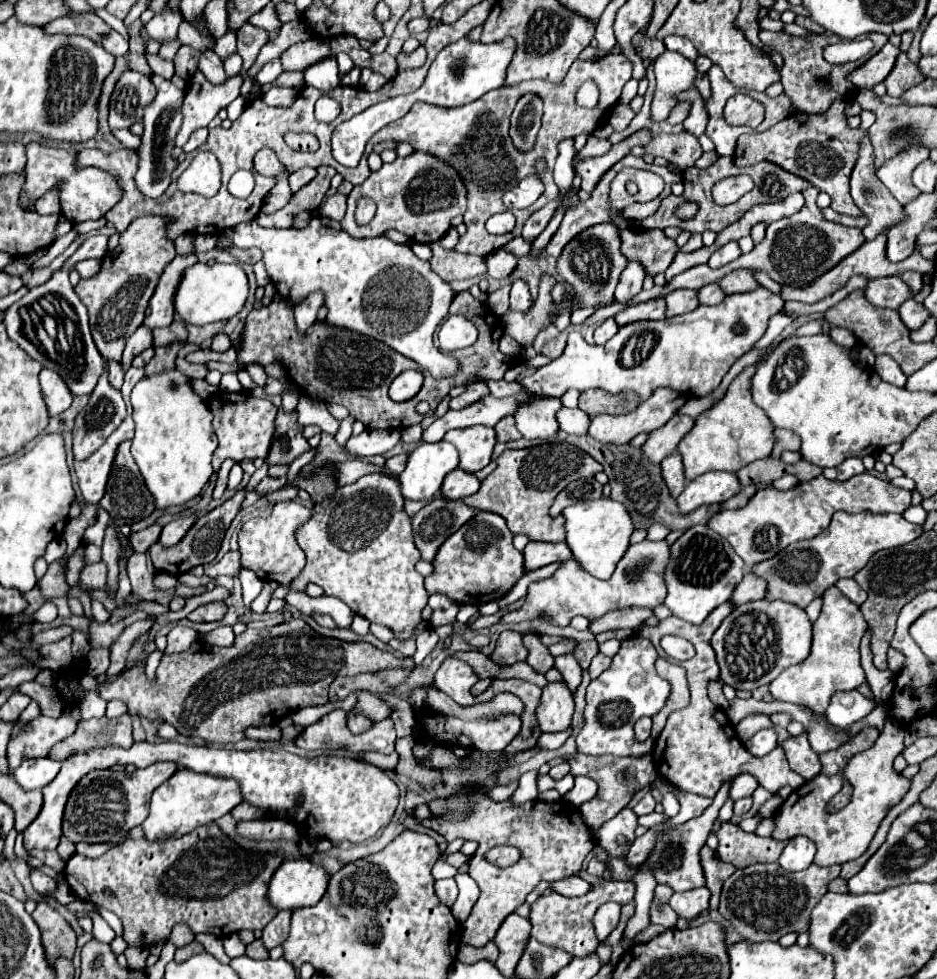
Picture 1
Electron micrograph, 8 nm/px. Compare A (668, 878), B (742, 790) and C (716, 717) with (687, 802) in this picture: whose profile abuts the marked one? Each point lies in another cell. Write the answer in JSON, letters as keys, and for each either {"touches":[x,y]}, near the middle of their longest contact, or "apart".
{"A":{"touches":[693,817]},"B":"apart","C":{"touches":[692,793]}}

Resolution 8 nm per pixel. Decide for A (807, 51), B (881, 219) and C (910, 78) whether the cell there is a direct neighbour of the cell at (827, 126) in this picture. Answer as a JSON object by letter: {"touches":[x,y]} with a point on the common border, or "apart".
{"A":{"touches":[824,110]},"B":{"touches":[851,175]},"C":"apart"}

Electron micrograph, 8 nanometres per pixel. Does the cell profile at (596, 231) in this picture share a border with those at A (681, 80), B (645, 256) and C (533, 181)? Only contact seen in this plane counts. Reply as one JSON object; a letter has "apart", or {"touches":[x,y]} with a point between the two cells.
{"A":"apart","B":{"touches":[619,249]},"C":"apart"}

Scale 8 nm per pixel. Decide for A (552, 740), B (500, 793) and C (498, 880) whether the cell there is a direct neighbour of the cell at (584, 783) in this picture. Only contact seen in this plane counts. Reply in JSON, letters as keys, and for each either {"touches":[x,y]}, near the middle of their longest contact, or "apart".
{"A":"apart","B":"apart","C":{"touches":[570,803]}}

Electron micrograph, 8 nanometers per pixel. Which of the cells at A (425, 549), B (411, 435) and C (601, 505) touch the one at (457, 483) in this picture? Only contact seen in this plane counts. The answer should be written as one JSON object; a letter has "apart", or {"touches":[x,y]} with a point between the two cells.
{"A":{"touches":[451,500]},"B":"apart","C":"apart"}

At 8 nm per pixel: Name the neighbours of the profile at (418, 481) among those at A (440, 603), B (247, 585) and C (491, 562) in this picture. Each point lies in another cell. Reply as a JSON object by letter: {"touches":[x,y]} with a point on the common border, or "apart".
{"A":"apart","B":"apart","C":"apart"}

